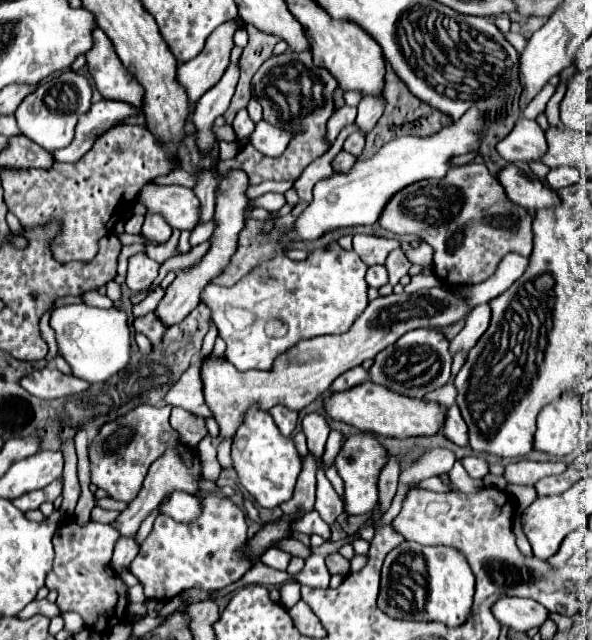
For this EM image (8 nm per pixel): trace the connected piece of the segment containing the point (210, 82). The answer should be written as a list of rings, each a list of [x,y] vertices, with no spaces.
[[[234,21],[220,25],[206,39],[204,49],[194,59],[190,59],[178,67],[176,79],[184,87],[184,91],[188,95],[188,103],[192,107],[224,75],[224,71],[230,63],[230,49],[234,47],[234,41],[232,41],[234,31],[236,31]]]

